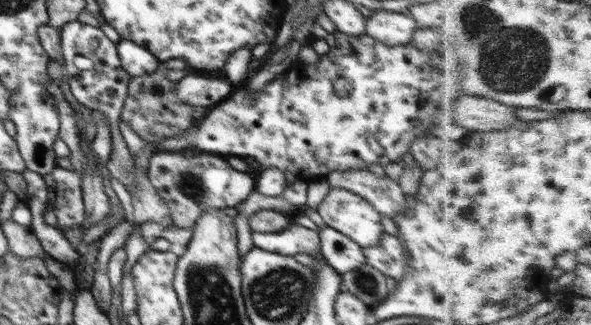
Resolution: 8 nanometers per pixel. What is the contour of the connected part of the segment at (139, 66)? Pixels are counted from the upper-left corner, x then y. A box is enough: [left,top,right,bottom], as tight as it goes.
[116,40,161,77]

